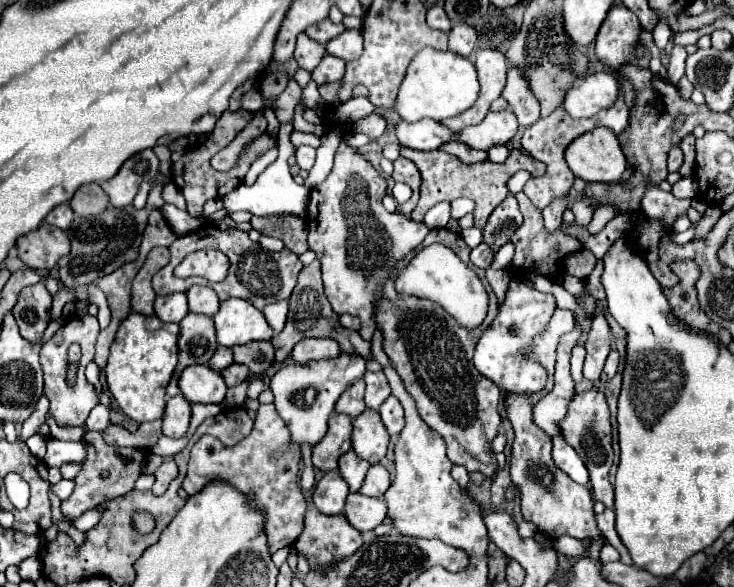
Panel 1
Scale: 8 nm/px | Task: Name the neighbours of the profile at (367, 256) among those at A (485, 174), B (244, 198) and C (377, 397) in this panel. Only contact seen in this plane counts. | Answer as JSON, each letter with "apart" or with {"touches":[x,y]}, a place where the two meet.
{"A":{"touches":[415,221]},"B":{"touches":[307,202]},"C":"apart"}

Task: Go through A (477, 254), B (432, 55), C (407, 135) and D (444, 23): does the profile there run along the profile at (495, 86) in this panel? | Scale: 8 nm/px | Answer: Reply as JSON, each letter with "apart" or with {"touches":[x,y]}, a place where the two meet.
{"A":"apart","B":{"touches":[477,96]},"C":{"touches":[446,127]},"D":"apart"}

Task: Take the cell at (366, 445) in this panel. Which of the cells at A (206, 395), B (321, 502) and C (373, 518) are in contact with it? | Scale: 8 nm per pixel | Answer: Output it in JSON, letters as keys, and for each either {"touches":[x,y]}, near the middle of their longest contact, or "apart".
{"A":"apart","B":"apart","C":"apart"}

